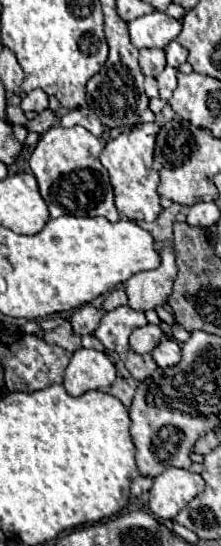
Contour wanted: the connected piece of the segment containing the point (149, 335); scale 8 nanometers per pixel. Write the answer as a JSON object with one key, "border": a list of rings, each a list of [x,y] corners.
{"border":[[[149,323],[149,325],[139,327],[139,329],[135,329],[135,331],[131,333],[131,337],[129,337],[129,345],[131,345],[131,349],[133,349],[135,353],[139,353],[139,355],[143,355],[143,353],[151,353],[151,351],[159,345],[161,335],[163,335],[161,327]]]}

